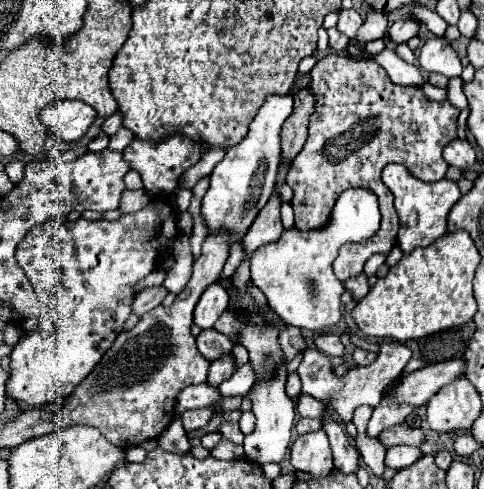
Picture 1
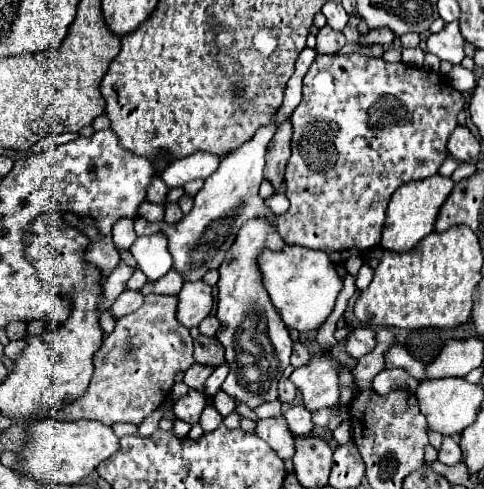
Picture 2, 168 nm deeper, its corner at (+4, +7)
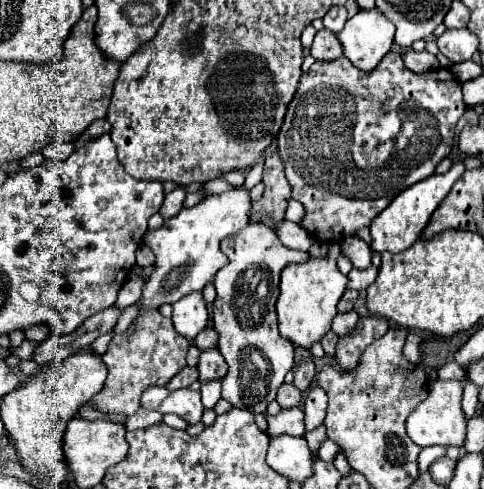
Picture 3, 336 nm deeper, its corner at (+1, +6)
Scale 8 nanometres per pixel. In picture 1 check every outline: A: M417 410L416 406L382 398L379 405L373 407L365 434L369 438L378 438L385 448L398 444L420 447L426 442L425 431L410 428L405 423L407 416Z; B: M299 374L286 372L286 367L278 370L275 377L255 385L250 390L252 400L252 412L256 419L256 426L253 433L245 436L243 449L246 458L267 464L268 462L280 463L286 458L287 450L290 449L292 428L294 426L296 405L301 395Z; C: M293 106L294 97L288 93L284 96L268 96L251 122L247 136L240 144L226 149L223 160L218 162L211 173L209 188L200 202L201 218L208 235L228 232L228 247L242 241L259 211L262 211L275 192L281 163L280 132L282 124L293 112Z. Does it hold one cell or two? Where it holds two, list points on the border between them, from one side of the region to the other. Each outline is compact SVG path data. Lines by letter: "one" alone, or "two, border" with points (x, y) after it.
A: two, border (404, 423), (390, 425), (378, 437)
B: two, border (288, 374), (284, 383), (284, 391), (295, 401)
C: one

